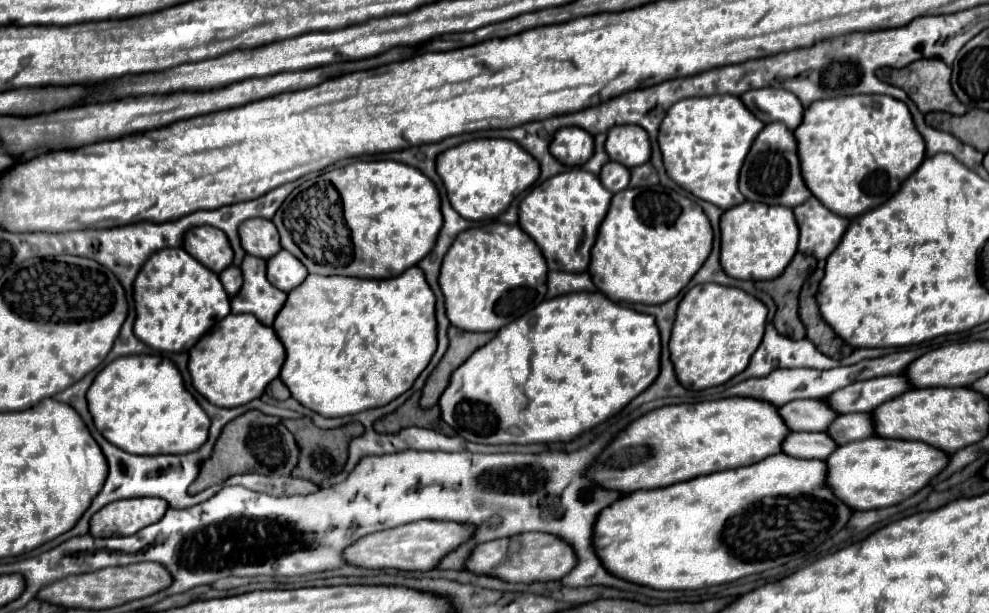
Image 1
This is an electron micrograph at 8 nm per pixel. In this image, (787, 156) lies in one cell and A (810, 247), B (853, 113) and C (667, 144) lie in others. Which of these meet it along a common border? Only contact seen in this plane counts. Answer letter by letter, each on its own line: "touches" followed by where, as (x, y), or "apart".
A: touches (801, 203)
B: touches (799, 164)
C: touches (742, 164)

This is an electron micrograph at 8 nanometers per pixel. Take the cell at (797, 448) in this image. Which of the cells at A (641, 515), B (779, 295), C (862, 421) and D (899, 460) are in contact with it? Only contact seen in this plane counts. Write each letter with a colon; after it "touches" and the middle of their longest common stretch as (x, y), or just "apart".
A: touches (801, 458)
B: apart
C: touches (831, 438)
D: touches (831, 453)

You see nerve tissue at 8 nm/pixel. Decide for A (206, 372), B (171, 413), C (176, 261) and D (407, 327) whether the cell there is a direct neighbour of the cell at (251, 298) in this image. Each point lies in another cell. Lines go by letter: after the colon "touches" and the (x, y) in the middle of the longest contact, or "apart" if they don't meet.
A: touches (253, 315)
B: apart
C: touches (229, 305)
D: touches (280, 310)

